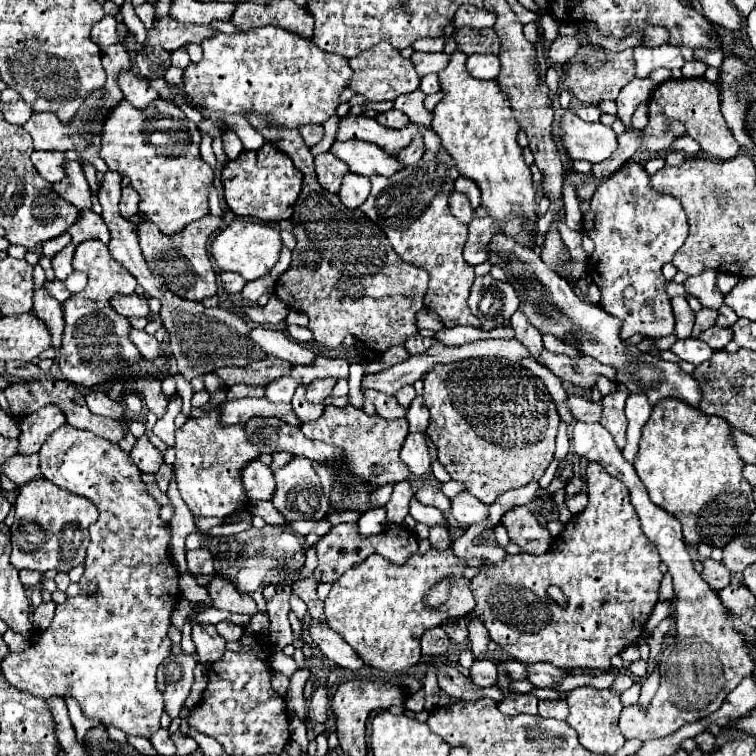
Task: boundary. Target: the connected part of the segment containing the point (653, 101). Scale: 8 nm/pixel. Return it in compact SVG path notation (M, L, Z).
M668 79L664 81L654 95L650 97L650 123L648 133L660 133L664 129L666 121L676 117L678 121L684 121L688 125L688 135L700 143L702 151L708 153L714 159L726 161L738 155L740 145L734 139L732 131L728 129L718 103L718 89L714 83L706 79Z

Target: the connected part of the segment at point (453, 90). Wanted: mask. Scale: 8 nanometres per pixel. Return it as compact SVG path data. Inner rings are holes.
M454 51L450 55L450 63L444 71L438 73L440 91L444 93L442 101L432 111L432 129L438 133L442 147L452 155L460 173L472 181L482 191L482 207L496 221L502 223L502 233L516 237L520 245L534 247L534 235L526 231L526 225L534 225L534 221L522 221L518 213L512 209L520 205L528 217L536 215L536 199L532 187L532 173L522 157L522 147L516 143L516 131L520 131L518 121L512 115L510 101L506 93L500 89L496 79L480 81L474 79L466 69L466 55L462 51Z

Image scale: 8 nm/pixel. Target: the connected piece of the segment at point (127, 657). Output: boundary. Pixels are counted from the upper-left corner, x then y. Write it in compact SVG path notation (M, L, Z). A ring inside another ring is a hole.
M66 423L44 441L38 455L40 471L48 481L88 497L100 509L100 517L90 529L90 545L84 561L86 571L82 575L82 583L94 583L98 591L96 595L78 593L58 605L52 625L34 637L32 647L26 653L10 653L2 661L2 673L16 689L42 699L72 695L86 717L98 717L102 725L116 725L126 735L148 737L148 733L160 729L164 699L156 687L156 669L170 657L172 641L166 631L170 627L170 613L180 599L178 571L172 565L168 551L170 527L158 517L160 505L148 495L138 467L118 445Z

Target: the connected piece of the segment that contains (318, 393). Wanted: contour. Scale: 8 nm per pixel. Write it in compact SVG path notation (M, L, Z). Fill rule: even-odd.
M326 377L326 379L320 379L320 381L314 381L312 385L306 387L306 399L310 403L320 403L324 397L330 395L332 387L334 387L336 379L334 377Z

